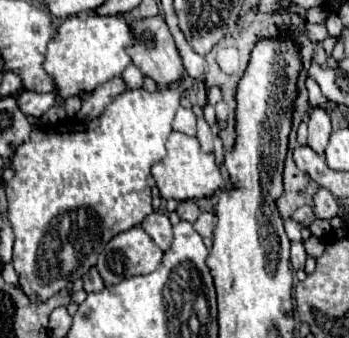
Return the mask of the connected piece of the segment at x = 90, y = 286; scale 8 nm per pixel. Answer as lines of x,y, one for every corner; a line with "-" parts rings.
95,269
89,275
85,275
83,281
85,281
85,291
87,293
95,293
95,291
101,291
105,287
103,281
101,281
101,277
99,277
99,273

